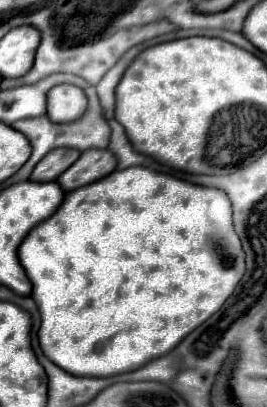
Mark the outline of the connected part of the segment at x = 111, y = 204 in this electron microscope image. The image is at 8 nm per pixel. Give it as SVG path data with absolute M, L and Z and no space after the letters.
M128 167L122 171L116 169L116 173L110 173L108 177L104 177L104 181L94 181L92 185L84 185L84 189L66 193L60 209L56 209L56 213L48 217L48 221L44 223L40 221L40 225L30 229L28 237L24 237L24 241L20 243L18 257L28 273L28 279L32 281L32 297L42 315L38 339L44 355L52 363L60 365L60 369L80 377L112 377L112 375L136 371L148 361L158 359L164 353L170 353L188 333L200 327L208 317L212 317L226 303L226 299L234 293L236 285L246 273L244 251L240 245L240 237L236 235L232 225L232 203L228 201L228 195L220 189L194 185L152 171L148 167Z

